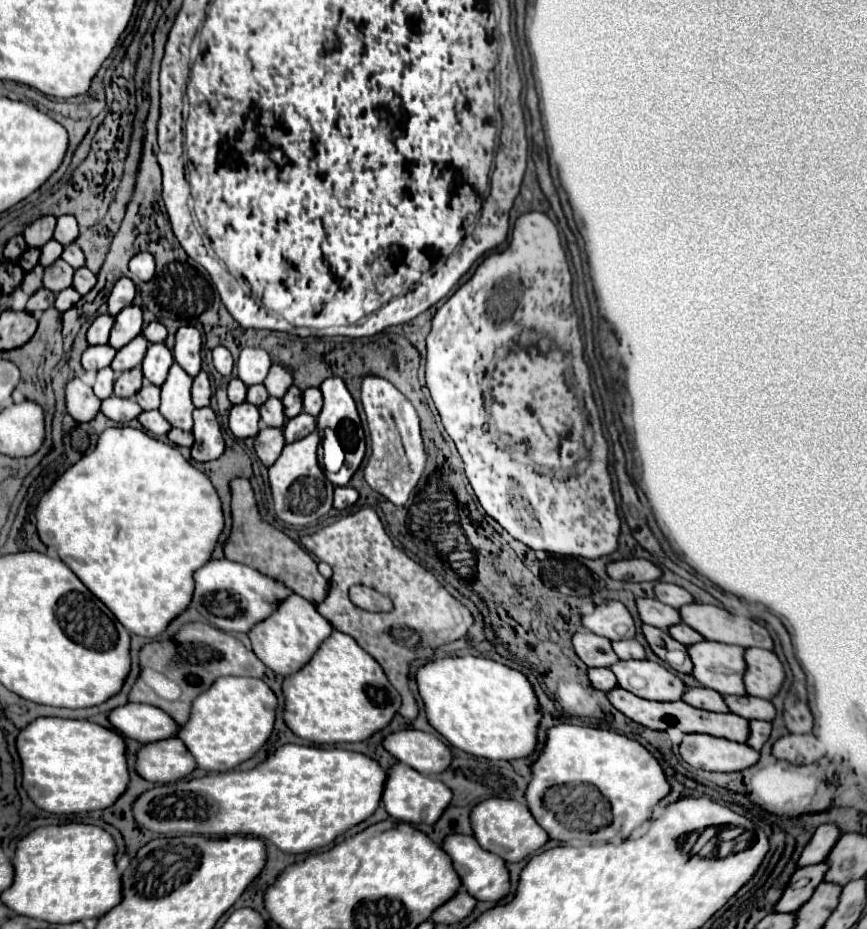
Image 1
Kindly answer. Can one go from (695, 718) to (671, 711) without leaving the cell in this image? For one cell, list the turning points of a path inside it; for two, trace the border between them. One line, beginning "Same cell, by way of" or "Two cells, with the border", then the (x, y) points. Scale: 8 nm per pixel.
Same cell, by way of (683, 713)

